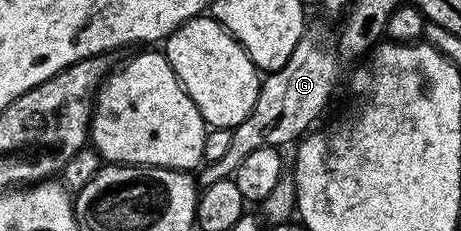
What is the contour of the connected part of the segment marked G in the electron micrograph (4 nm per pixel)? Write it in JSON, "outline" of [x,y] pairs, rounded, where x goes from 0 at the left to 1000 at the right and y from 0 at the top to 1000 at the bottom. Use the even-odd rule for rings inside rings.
{"outline":[[[670,121],[646,203],[638,203],[638,238],[620,255],[620,290],[579,320],[566,346],[551,481],[542,481],[542,498],[534,498],[534,515],[525,515],[525,532],[503,563],[499,636],[488,667],[432,736],[432,797],[447,805],[497,779],[525,688],[534,688],[542,654],[560,654],[560,636],[618,636],[649,615],[683,545],[677,537],[709,463],[735,333],[738,229],[727,186],[711,165],[707,130]]]}

